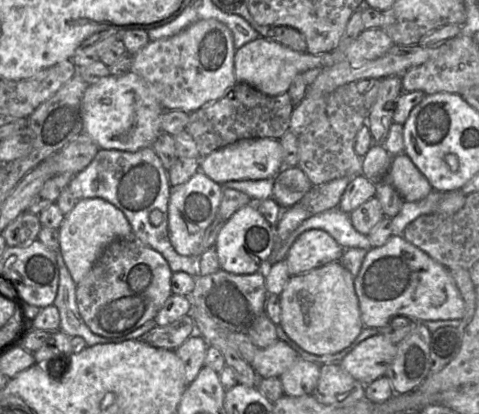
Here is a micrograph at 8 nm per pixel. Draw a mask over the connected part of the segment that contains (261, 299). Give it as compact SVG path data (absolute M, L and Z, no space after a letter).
M219 269L216 273L199 275L190 294L193 306L203 309L219 326L236 333L249 334L258 318L265 313L266 273L236 275Z

